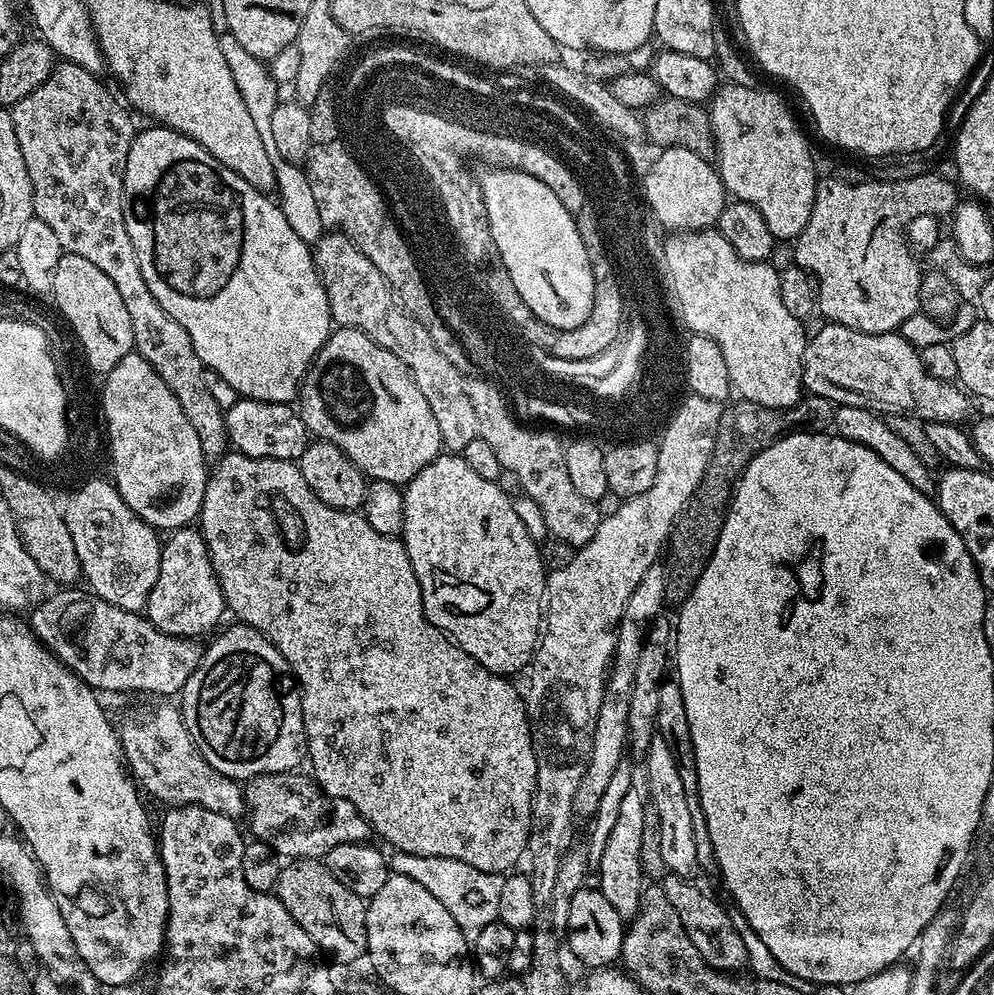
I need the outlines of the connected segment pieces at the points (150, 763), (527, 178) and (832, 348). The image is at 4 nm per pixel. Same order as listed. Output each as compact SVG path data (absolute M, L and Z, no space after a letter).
M175 703L157 704L160 704L157 708L144 708L141 712L130 713L118 724L120 748L124 752L124 762L133 781L145 793L148 791L154 799L161 800L164 806L197 804L223 816L243 817L243 787L226 774L214 770L214 766L202 758Z
M493 167L488 171L492 172L479 177L480 193L486 206L486 218L494 246L498 246L498 254L509 271L514 290L518 290L522 302L526 302L532 315L546 327L574 330L582 326L582 322L590 318L590 310L594 306L595 278L586 246L570 211L562 206L562 202L558 202L558 194L554 194L554 190L546 186L546 182L530 174L518 172L514 168Z
M821 323L816 333L807 337L804 345L804 387L811 395L839 406L862 406L885 417L917 416L920 422L950 422L963 425L973 401L969 393L951 380L939 380L934 374L926 374L917 348L910 346L906 338L895 332L856 332L841 324Z

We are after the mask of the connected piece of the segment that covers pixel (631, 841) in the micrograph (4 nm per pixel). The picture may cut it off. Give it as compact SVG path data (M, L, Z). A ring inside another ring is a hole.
M630 791L626 794L626 798L622 798L618 819L614 821L614 830L610 830L606 850L602 850L602 858L598 865L598 871L600 871L598 888L623 918L636 915L646 887L644 868L640 865L640 851L644 848L644 804L646 808L646 800L643 795L640 797L638 792Z

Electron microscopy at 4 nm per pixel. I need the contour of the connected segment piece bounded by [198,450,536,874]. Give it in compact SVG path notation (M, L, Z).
M235 450L225 451L219 460L215 461L214 467L209 471L206 490L202 498L200 515L198 517L198 527L204 536L204 541L208 547L208 553L212 559L212 565L216 571L216 577L220 580L220 589L224 595L224 603L227 611L236 615L235 619L242 624L250 624L257 628L280 651L282 658L292 668L292 674L298 681L300 689L300 701L302 702L302 718L304 719L304 738L306 741L306 760L312 763L311 779L320 785L320 789L328 796L342 798L366 818L369 829L376 832L397 852L414 854L415 856L433 856L434 858L454 858L458 862L466 862L466 866L474 866L474 870L486 870L487 872L498 872L508 874L513 871L512 864L521 863L522 857L528 851L528 835L530 834L530 810L532 809L532 789L536 786L534 775L534 757L532 755L532 731L528 728L528 714L526 711L525 701L516 693L516 688L511 683L511 679L498 675L496 672L486 670L477 660L470 658L466 650L462 650L453 640L444 632L438 631L436 627L426 618L424 613L424 603L422 602L422 590L418 586L418 578L414 574L414 566L410 566L410 554L406 554L406 546L403 539L378 534L370 522L359 511L349 510L346 508L331 508L326 506L310 490L306 478L302 478L299 463L290 460L279 460L278 458L250 458L246 454Z

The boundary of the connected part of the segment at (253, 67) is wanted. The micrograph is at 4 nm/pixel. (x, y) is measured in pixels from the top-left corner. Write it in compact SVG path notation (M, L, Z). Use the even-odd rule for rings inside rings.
M231 34L220 36L222 54L226 54L226 62L230 66L230 74L234 74L234 82L242 94L242 102L246 102L246 110L250 110L250 118L254 118L254 127L262 137L262 146L266 146L266 154L273 156L272 165L275 168L275 195L282 214L286 214L286 222L290 222L290 230L302 238L302 242L315 245L326 229L322 222L322 214L318 214L318 205L314 203L314 193L310 191L310 182L306 178L303 167L286 162L278 156L278 146L274 146L274 134L270 130L270 122L274 118L274 110L278 103L277 83L272 79L272 73L266 67L265 61L258 59L250 50L245 50L242 42Z

